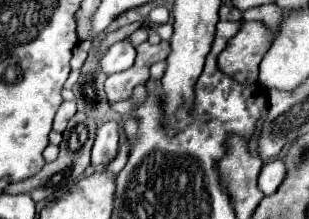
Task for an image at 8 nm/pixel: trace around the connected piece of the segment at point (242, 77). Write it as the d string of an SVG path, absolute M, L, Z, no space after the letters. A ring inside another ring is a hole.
M246 21L218 55L218 69L242 85L258 83L259 65L272 43L272 31L258 21Z

